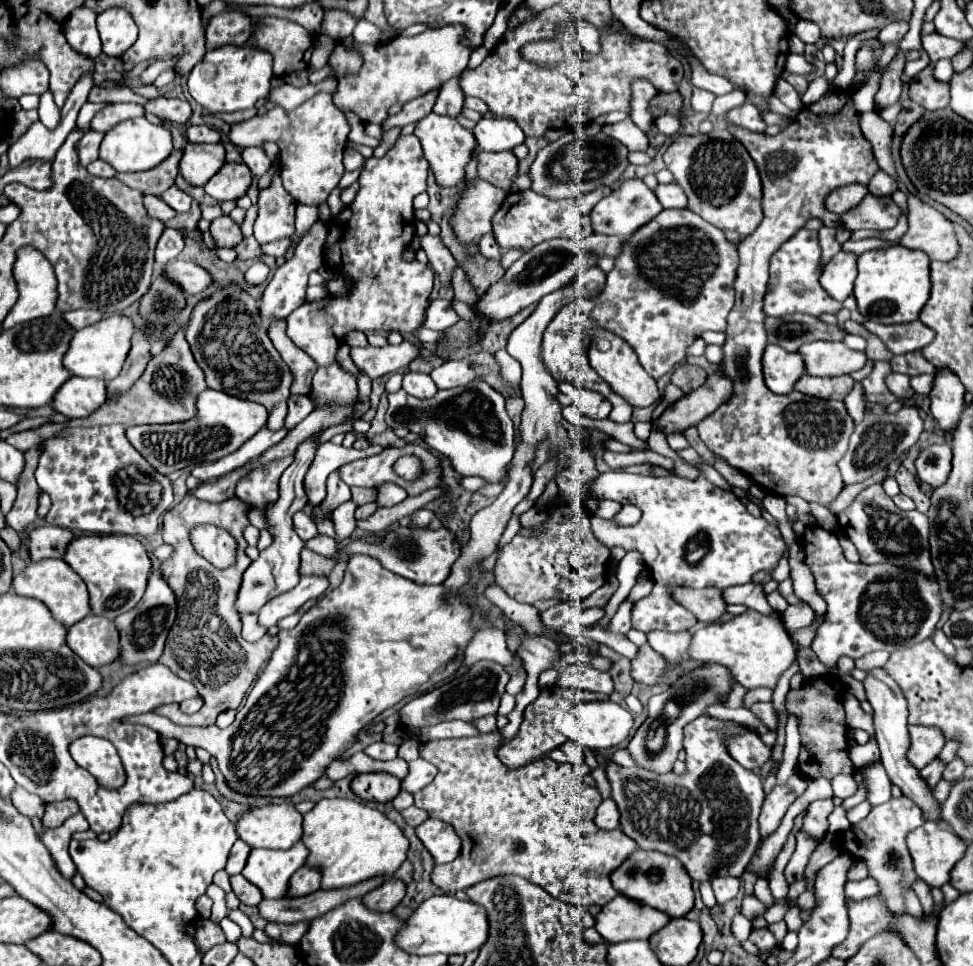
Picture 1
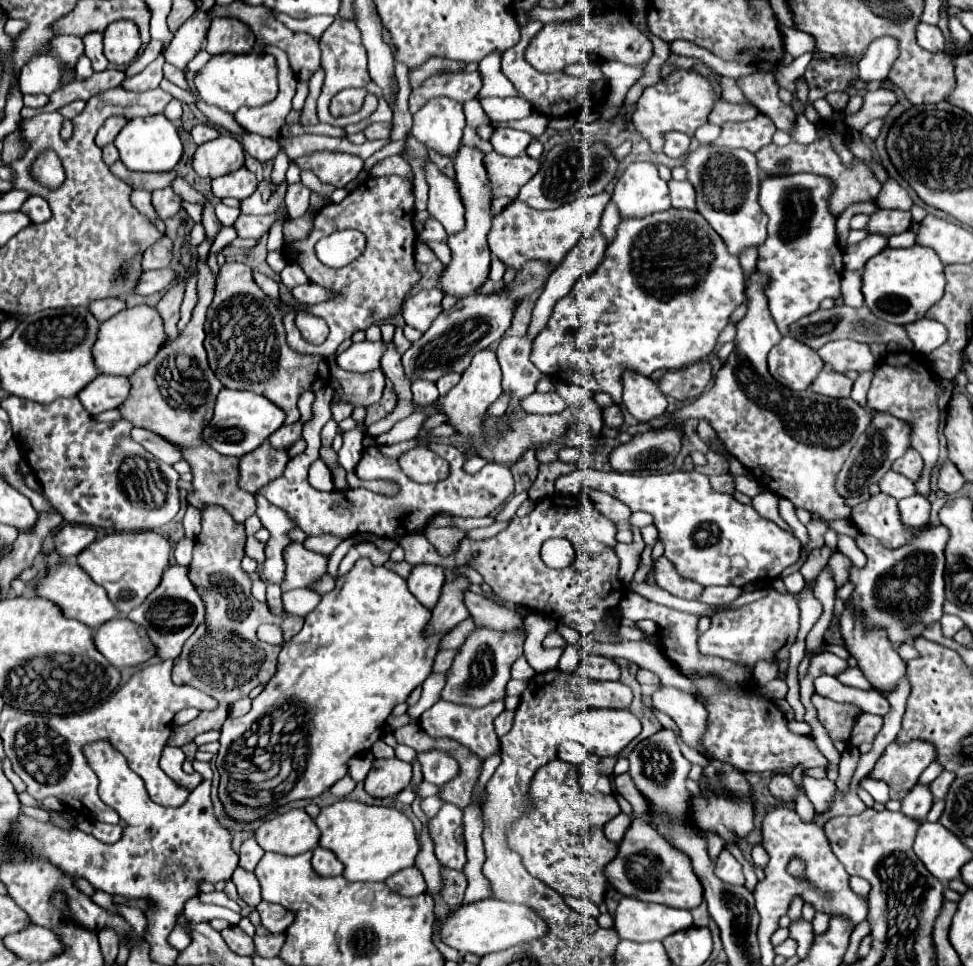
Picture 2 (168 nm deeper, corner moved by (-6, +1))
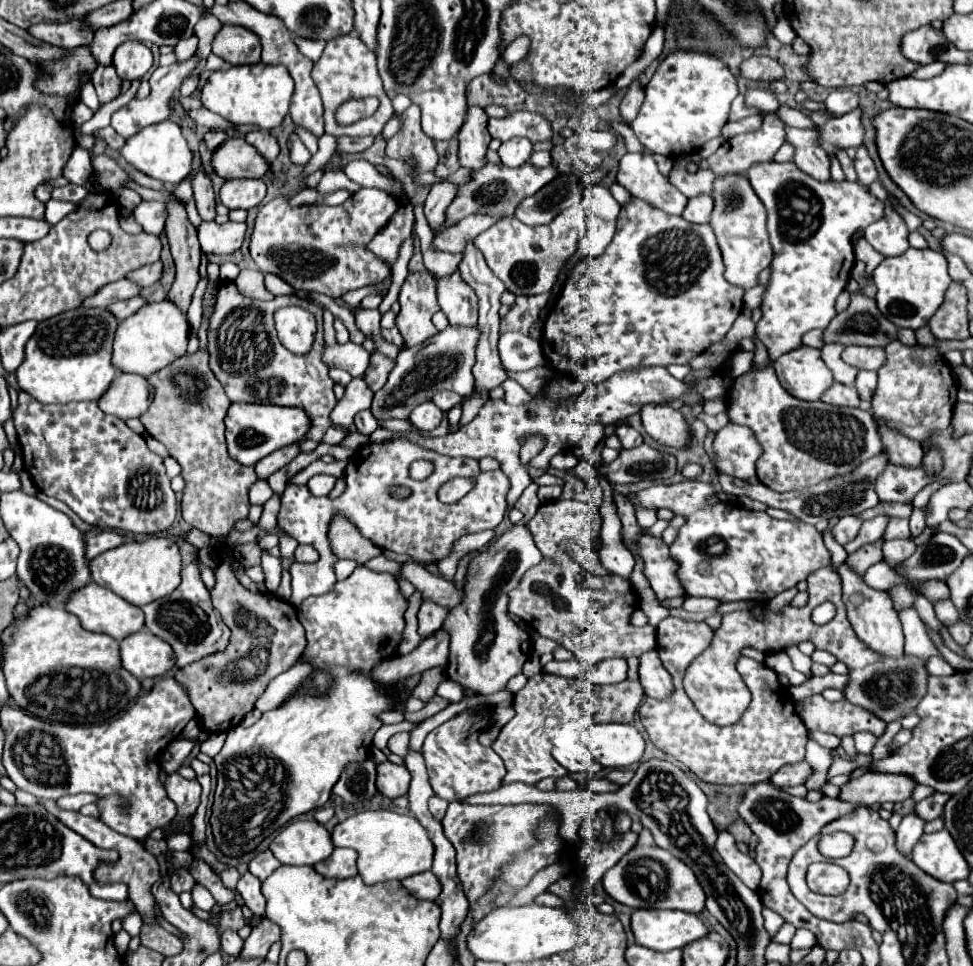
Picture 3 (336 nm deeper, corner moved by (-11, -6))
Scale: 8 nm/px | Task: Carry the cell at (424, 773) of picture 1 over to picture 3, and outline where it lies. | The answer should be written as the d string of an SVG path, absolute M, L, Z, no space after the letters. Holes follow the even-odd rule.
M477 707L473 711L463 711L463 713L455 715L453 719L449 719L447 723L443 723L441 727L437 727L435 731L431 731L427 735L427 739L423 743L423 757L425 757L425 765L429 771L429 783L437 797L451 803L451 801L459 801L459 799L465 799L475 793L487 793L487 791L495 791L501 787L501 781L505 775L503 761L497 757L497 753L493 753L491 747L481 747L481 743L477 741L479 733L485 727L487 727L487 713L483 707Z

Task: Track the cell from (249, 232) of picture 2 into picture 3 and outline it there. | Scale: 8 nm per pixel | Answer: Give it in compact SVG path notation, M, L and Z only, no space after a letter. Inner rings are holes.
M201 221L197 227L197 239L201 245L201 251L205 253L217 253L217 255L229 255L241 247L243 235L247 225L245 223L215 223L215 221Z

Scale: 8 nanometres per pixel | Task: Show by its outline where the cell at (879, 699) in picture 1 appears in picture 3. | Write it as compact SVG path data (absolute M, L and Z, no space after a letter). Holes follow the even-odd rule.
M841 563L837 567L837 573L843 579L843 603L847 607L849 623L853 625L857 637L865 641L873 651L887 655L887 657L899 657L903 653L903 629L901 621L893 609L893 601L889 599L887 591L871 589L859 573L855 573L847 563Z

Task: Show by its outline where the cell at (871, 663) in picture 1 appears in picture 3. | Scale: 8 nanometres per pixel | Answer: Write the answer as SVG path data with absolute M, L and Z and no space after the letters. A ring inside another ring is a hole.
M931 657L929 663L927 663L927 669L931 675L953 675L955 671L951 669L951 665L943 659L943 657Z

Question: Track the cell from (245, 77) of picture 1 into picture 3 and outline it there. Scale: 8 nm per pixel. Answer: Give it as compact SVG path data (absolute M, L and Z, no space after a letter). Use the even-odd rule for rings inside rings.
M237 65L221 71L213 71L201 89L201 103L221 115L223 119L235 123L235 125L257 125L265 131L271 131L279 127L289 113L289 103L295 91L295 83L289 77L287 69L281 69L281 65Z

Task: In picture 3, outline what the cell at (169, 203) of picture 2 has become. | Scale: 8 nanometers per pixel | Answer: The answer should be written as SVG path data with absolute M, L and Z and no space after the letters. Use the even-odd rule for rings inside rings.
M141 201L133 209L133 217L145 233L161 235L161 225L165 225L165 207L161 201Z

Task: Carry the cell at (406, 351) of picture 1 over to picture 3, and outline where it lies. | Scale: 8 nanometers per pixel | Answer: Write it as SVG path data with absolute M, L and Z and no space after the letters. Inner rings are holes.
M351 341L347 343L337 343L337 345L323 345L323 355L321 361L327 367L339 367L347 371L353 377L359 377L365 373L369 365L371 353L367 353L361 345L355 345Z

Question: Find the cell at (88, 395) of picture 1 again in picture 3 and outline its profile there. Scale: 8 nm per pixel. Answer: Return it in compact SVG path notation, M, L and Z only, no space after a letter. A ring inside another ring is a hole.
M121 373L117 375L117 381L113 381L113 389L109 389L105 397L101 397L99 405L103 413L131 419L141 417L147 411L153 395L155 389L145 377L135 373Z

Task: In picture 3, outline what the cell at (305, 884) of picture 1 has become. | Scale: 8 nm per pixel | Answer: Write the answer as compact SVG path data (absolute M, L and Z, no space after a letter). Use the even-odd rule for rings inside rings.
M335 849L333 855L315 865L315 871L323 877L347 879L357 875L357 851L353 849Z

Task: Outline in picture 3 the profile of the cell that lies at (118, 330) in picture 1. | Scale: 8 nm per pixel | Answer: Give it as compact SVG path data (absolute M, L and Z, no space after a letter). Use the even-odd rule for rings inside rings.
M169 299L161 303L147 303L131 317L119 323L113 343L113 365L123 373L141 373L149 377L159 369L171 365L183 357L189 343L189 321L187 315Z

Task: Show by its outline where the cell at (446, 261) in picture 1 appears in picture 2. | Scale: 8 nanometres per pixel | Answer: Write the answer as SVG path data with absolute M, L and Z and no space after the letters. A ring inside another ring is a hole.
M434 218L420 232L420 240L424 240L424 242L446 242L446 238L448 238L448 234L446 234L444 226L440 226L440 222Z

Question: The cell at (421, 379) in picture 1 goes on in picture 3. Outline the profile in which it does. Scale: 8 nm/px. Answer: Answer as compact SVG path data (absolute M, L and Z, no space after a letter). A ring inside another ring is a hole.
M425 401L425 403L417 405L417 407L413 409L411 417L409 417L409 421L411 421L417 429L421 429L421 431L425 431L425 433L429 433L429 431L433 431L435 427L439 427L441 419L443 419L443 413L437 409L437 405L433 405L433 401Z

